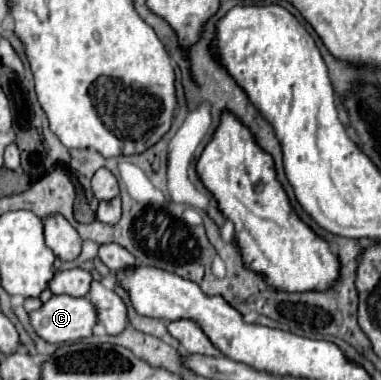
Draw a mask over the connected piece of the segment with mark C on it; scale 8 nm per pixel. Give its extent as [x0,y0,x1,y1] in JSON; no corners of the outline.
[29,294,97,344]

